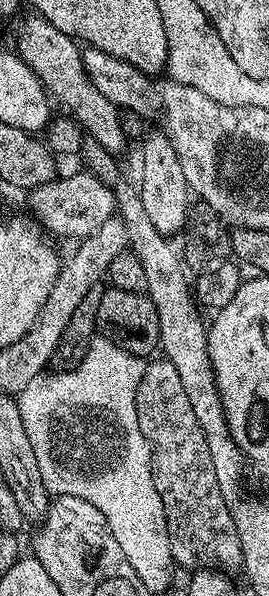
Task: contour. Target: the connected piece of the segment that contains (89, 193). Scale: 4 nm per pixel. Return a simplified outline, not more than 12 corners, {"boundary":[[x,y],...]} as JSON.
{"boundary":[[94,173],[30,190],[48,234],[82,239],[116,216],[115,190]]}

